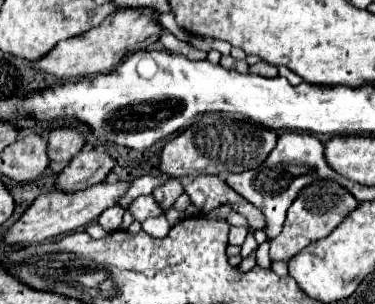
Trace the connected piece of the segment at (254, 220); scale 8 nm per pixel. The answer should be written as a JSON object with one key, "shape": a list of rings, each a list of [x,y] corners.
{"shape":[[[198,175],[190,181],[186,181],[184,189],[186,189],[190,201],[202,213],[208,213],[220,205],[230,205],[234,211],[238,211],[242,217],[246,217],[246,221],[252,229],[264,229],[264,225],[266,225],[260,209],[252,207],[250,201],[246,201],[234,189],[230,189],[226,185],[226,181],[218,175]]]}

